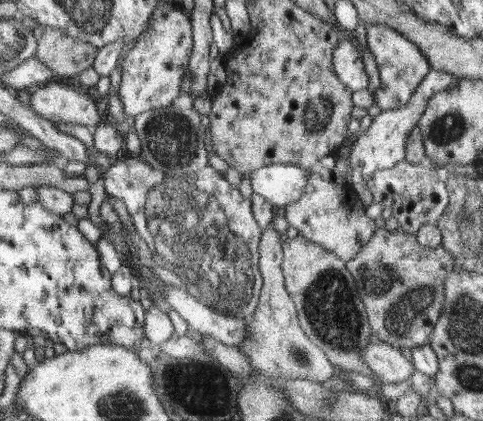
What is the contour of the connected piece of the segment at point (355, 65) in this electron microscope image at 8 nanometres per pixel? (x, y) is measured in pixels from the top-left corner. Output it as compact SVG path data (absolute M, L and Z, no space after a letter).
M349 36L343 38L334 56L339 77L354 91L365 90L370 83L370 74L366 71L365 62L351 42Z

